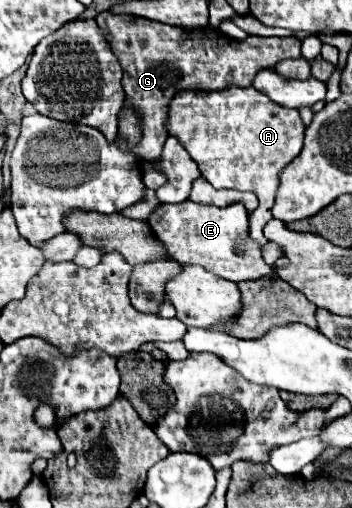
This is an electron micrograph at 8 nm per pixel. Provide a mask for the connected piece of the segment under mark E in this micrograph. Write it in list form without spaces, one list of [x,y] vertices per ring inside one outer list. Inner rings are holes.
[[[194,201],[158,205],[150,213],[148,225],[164,243],[166,251],[170,251],[170,257],[178,263],[202,265],[206,271],[234,283],[260,279],[272,271],[272,267],[262,259],[260,247],[248,237],[248,213],[242,203],[230,205],[226,209]]]

